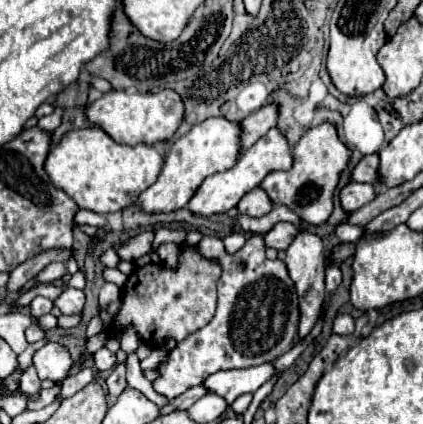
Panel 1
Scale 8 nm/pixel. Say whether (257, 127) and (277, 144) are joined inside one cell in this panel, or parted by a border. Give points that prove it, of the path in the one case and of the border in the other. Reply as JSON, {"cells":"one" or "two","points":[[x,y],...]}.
{"cells":"two","points":[[243,152],[252,147],[260,137],[264,137],[270,129],[277,126]]}

